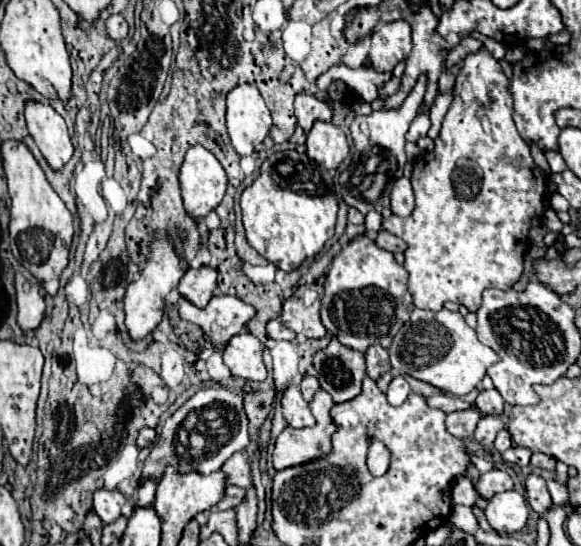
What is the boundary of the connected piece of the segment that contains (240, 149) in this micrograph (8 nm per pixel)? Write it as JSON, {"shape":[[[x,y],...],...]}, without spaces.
{"shape":[[[238,85],[228,93],[226,113],[228,135],[240,157],[250,157],[268,137],[272,127],[270,111],[254,85]]]}

